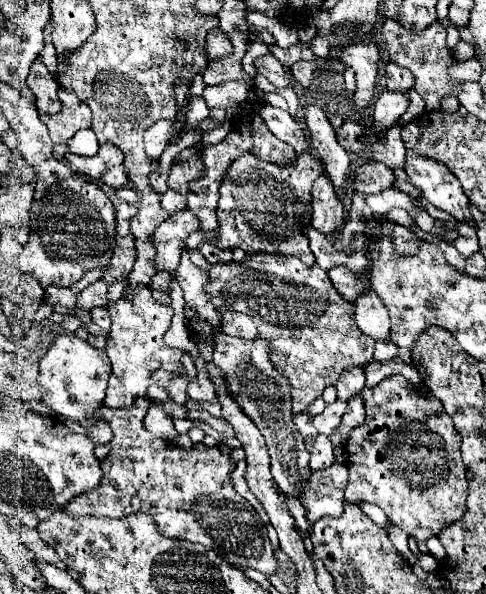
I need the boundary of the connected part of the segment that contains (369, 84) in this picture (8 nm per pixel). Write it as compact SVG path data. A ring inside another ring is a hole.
M356 43L348 45L342 51L342 61L350 65L356 73L356 93L354 93L354 105L356 109L364 111L370 107L370 101L374 97L374 85L376 85L376 75L378 75L378 49L376 45L366 45L366 43Z

